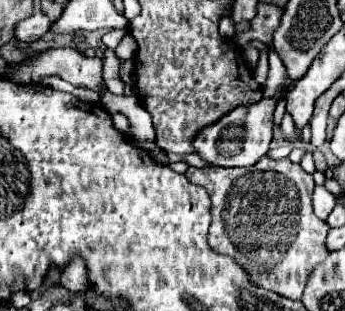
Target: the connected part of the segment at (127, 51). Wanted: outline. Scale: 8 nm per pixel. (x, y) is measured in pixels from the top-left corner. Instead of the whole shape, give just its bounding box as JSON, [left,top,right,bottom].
[115,33,137,61]

